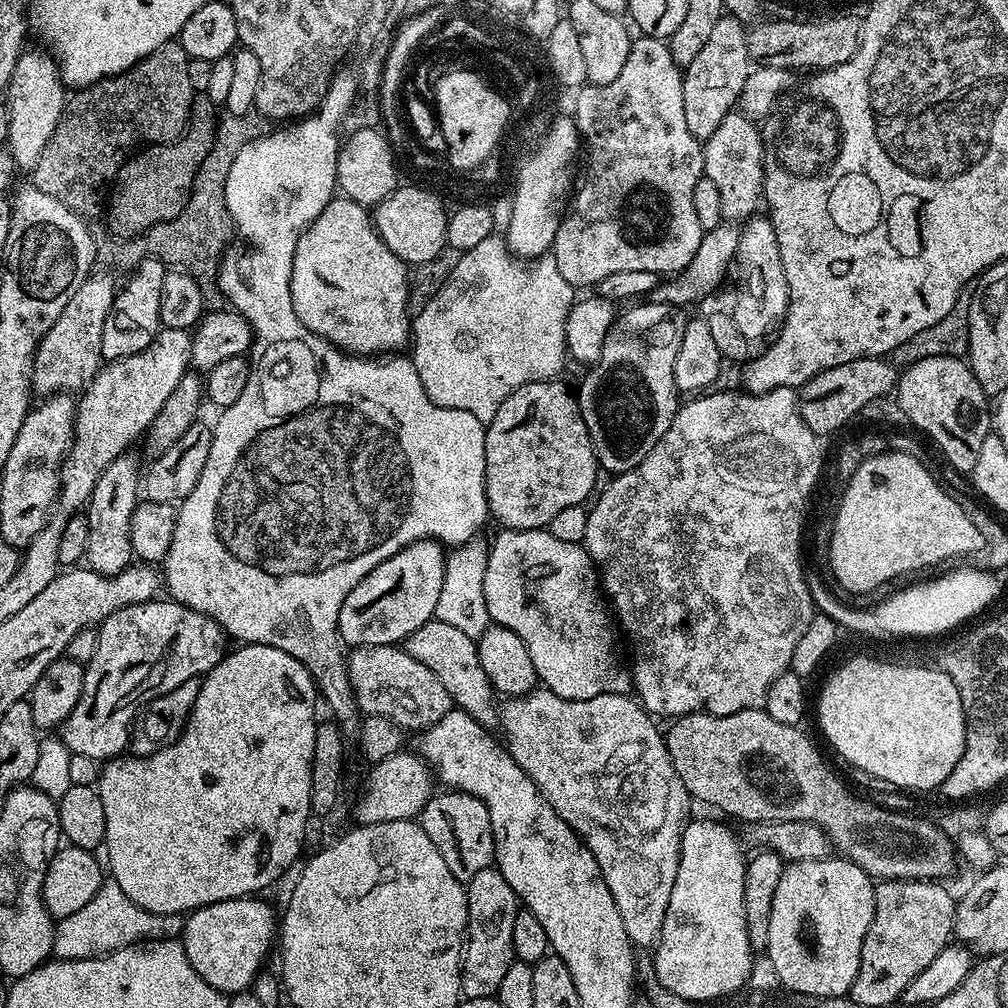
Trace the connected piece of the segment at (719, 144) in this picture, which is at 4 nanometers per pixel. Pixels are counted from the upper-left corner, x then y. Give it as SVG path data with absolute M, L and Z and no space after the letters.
M733 110L722 118L722 126L710 134L708 140L703 141L704 174L703 179L714 182L714 190L718 190L720 199L720 214L725 221L743 222L761 207L764 195L764 137L757 121L748 119L739 111Z

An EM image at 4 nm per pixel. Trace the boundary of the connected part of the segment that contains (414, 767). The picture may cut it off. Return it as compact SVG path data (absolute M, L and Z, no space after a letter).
M407 750L396 752L390 758L382 758L382 762L371 765L367 770L364 793L356 800L357 825L416 820L434 794L434 776L429 765L419 755L411 756Z

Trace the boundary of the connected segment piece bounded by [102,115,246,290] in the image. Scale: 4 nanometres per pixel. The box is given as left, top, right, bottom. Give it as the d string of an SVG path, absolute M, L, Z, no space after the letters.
M225 115L219 121L214 146L210 150L210 154L206 154L206 158L194 178L194 186L188 199L188 205L184 207L182 214L178 214L178 218L174 218L170 222L162 222L143 235L121 239L119 242L114 242L118 244L108 244L105 248L103 245L102 260L108 264L117 264L120 268L128 268L128 270L135 269L141 260L161 260L165 266L175 266L177 269L187 270L196 277L196 283L201 288L211 289L211 284L213 287L218 280L218 269L224 255L224 249L228 247L234 236L232 215L226 206L226 178L230 174L230 166L234 166L234 158L238 158L238 150L242 150L242 146L246 142L244 123L246 120L243 116Z

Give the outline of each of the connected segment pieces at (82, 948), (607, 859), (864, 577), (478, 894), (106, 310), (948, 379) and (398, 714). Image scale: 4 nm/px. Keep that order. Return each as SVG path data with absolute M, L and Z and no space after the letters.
M108 878L98 890L98 894L94 894L94 898L90 898L90 902L86 902L86 906L82 906L82 910L77 910L75 914L62 918L56 924L52 956L57 960L94 960L107 957L110 952L123 952L132 944L169 942L177 939L183 933L184 921L185 917L181 914L163 916L154 914L150 910L142 910L142 906L130 902L130 898L126 898L126 894L122 894L122 886L118 886L116 880Z
M540 686L503 703L498 720L502 728L504 724L508 753L594 854L633 945L651 949L660 938L666 906L670 906L670 890L678 878L680 835L690 816L690 797L670 762L665 733L656 729L657 721L631 695L598 694L598 698L567 700Z
M884 452L877 456L870 456L858 466L853 477L845 485L840 497L840 504L837 506L837 516L834 522L832 541L829 546L828 564L832 568L833 578L853 594L860 592L872 592L875 588L880 588L883 584L888 584L891 580L896 580L899 576L904 576L907 572L916 572L919 568L932 568L935 564L940 564L943 560L952 560L955 556L968 556L971 552L979 553L984 546L982 534L978 534L978 526L966 518L966 510L962 510L959 499L954 495L947 496L944 488L928 473L927 463L910 454L900 452Z
M493 866L478 870L474 878L466 882L468 894L468 926L466 929L466 947L460 962L460 995L465 1000L495 997L498 985L506 970L514 962L511 936L514 930L514 918L518 911L518 901L510 882L502 878L500 869Z
M89 275L82 282L58 322L54 322L38 346L32 363L32 391L37 397L75 393L75 388L87 386L102 367L102 326L106 326L106 314L110 314L118 284L108 276L96 275Z
M948 355L922 358L909 364L899 373L894 396L908 415L908 424L921 428L940 447L940 452L948 459L949 466L964 474L971 474L974 462L978 462L978 449L993 431L994 416L990 411L989 397L984 395L982 386L978 386L978 378L974 378L967 359Z
M383 644L382 646L353 648L347 653L346 663L352 692L356 695L356 707L361 713L370 716L385 716L404 730L409 730L408 728L423 730L434 726L439 720L446 718L448 712L453 711L454 705L450 694L446 694L446 686L442 686L442 682L438 682L437 676L429 668L422 666L422 662L410 658L410 654L406 654L403 647Z

